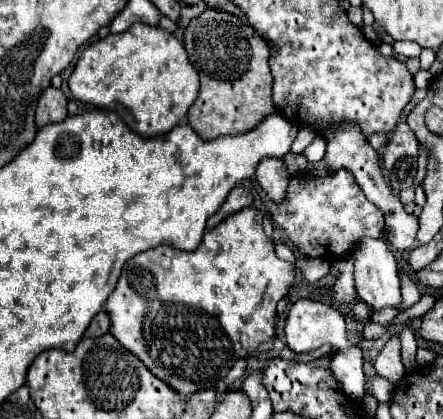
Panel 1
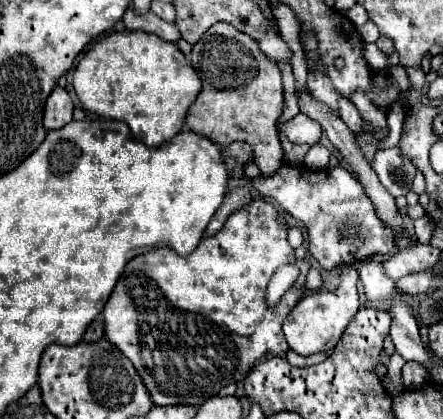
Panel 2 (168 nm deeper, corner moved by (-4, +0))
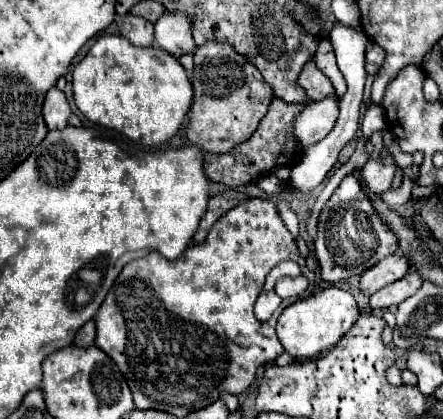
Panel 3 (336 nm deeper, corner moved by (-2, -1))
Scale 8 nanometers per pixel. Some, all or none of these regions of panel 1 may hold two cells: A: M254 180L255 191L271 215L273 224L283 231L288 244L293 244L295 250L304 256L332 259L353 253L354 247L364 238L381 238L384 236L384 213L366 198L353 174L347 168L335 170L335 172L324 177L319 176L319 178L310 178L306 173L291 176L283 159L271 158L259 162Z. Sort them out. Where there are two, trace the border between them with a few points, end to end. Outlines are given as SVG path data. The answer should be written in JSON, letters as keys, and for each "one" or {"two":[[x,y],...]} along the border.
{"A":{"two":[[291,176],[286,188],[285,197],[278,202],[271,199],[255,182]]}}

